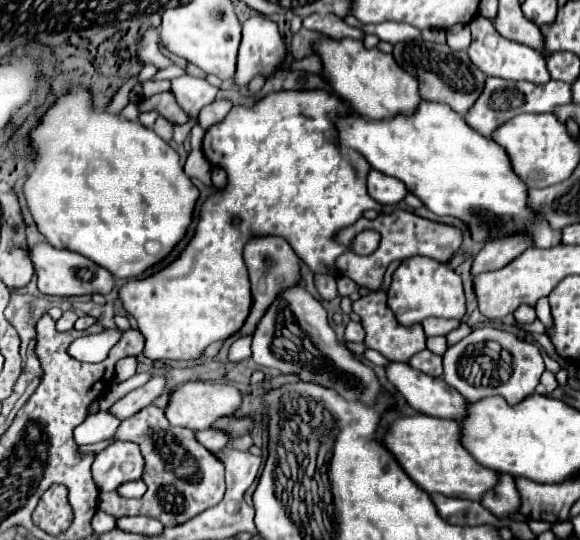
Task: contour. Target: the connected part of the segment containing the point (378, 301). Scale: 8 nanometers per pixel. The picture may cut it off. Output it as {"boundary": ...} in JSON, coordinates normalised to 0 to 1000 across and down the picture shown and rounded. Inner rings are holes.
{"boundary":[[[648,539],[648,543],[634,543],[631,550],[621,550],[617,557],[607,561],[610,580],[621,583],[624,602],[631,609],[631,639],[638,646],[648,646],[652,654],[659,654],[662,661],[669,661],[672,669],[703,669],[714,654],[734,646],[734,620],[728,613],[728,602],[710,602],[710,606],[693,606],[679,580],[669,572],[666,565],[666,543]]]}

